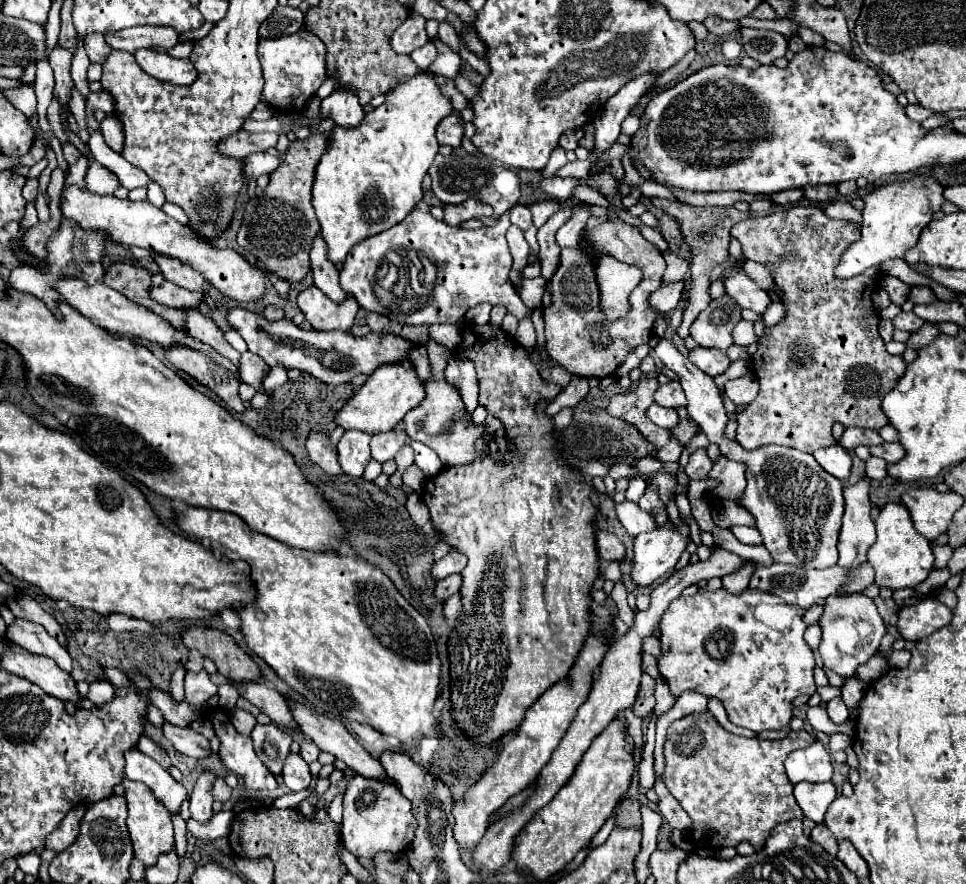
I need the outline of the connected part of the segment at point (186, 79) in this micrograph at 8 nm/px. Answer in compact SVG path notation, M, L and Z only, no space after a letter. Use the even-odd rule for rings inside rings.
M139 49L133 55L139 67L159 81L175 85L191 85L197 79L197 69L189 59L175 59L163 51L153 49Z

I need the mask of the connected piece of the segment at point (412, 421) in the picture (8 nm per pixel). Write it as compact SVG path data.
M429 339L427 341L427 357L429 357L429 365L431 365L431 377L425 381L425 397L423 401L411 409L411 413L407 413L407 417L403 419L405 423L405 433L415 439L425 443L427 447L431 447L443 461L443 465L453 467L453 465L469 465L473 463L473 459L481 459L485 453L491 455L503 455L505 451L501 451L497 447L499 435L489 439L489 447L483 453L475 451L475 441L483 435L485 425L483 427L473 427L471 417L465 415L465 405L461 401L461 395L445 381L445 367L449 361L449 349L439 345L437 341Z

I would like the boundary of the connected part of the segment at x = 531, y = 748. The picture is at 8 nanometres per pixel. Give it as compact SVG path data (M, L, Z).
M589 637L577 655L577 661L571 669L571 681L559 681L551 685L543 697L525 713L525 719L519 729L509 733L502 740L501 753L491 769L483 773L483 777L469 787L469 791L455 801L453 817L455 817L455 839L461 849L475 849L475 845L481 841L485 831L489 829L489 817L497 813L513 795L527 789L535 777L539 775L541 767L549 761L551 753L559 745L563 733L567 731L567 725L573 721L577 709L583 705L583 701L589 695L589 689L593 685L593 673L603 661L603 655L607 651L607 643L593 641Z

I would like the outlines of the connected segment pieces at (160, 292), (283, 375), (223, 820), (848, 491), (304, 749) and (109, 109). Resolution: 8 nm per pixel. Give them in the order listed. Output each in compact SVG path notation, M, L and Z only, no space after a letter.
M163 281L159 287L151 287L151 299L173 309L187 309L203 301L203 293L193 293L193 291L181 289L171 281Z
M281 365L271 367L269 373L267 373L267 377L263 379L263 387L265 387L267 391L275 391L275 389L281 387L283 383L287 383L287 371L285 371Z
M221 811L204 824L194 819L188 820L186 822L187 830L199 840L212 841L220 837L228 836L233 819L233 811Z
M869 479L845 487L845 515L839 535L839 561L843 569L855 569L867 561L867 549L875 543L875 525L869 517Z
M305 741L305 743L301 745L301 757L303 757L307 763L317 761L317 755L319 755L319 747L317 747L313 741Z
M97 91L97 93L89 93L87 97L87 103L85 103L85 113L87 113L87 129L89 129L89 135L99 131L101 133L101 127L99 127L99 121L95 119L95 111L103 111L107 115L113 115L115 111L115 101L111 97L111 93L107 91Z

